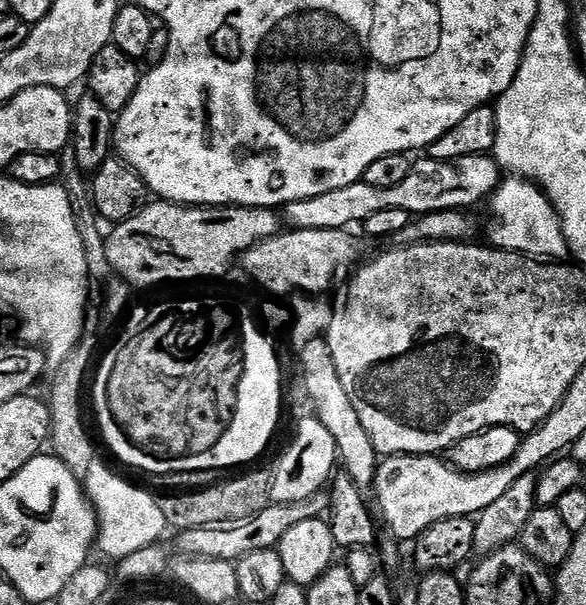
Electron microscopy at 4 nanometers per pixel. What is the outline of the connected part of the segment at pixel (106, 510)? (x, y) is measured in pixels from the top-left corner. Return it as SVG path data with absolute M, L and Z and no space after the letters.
M96 460L85 479L85 489L93 499L94 505L97 507L99 521L99 536L97 539L97 550L104 554L107 558L118 560L125 556L131 556L133 552L139 552L141 548L156 545L160 541L159 537L163 533L168 533L169 527L165 520L165 512L161 508L158 497L150 489L142 490L139 486L134 486L131 482L126 482L119 474L114 474L102 460Z

